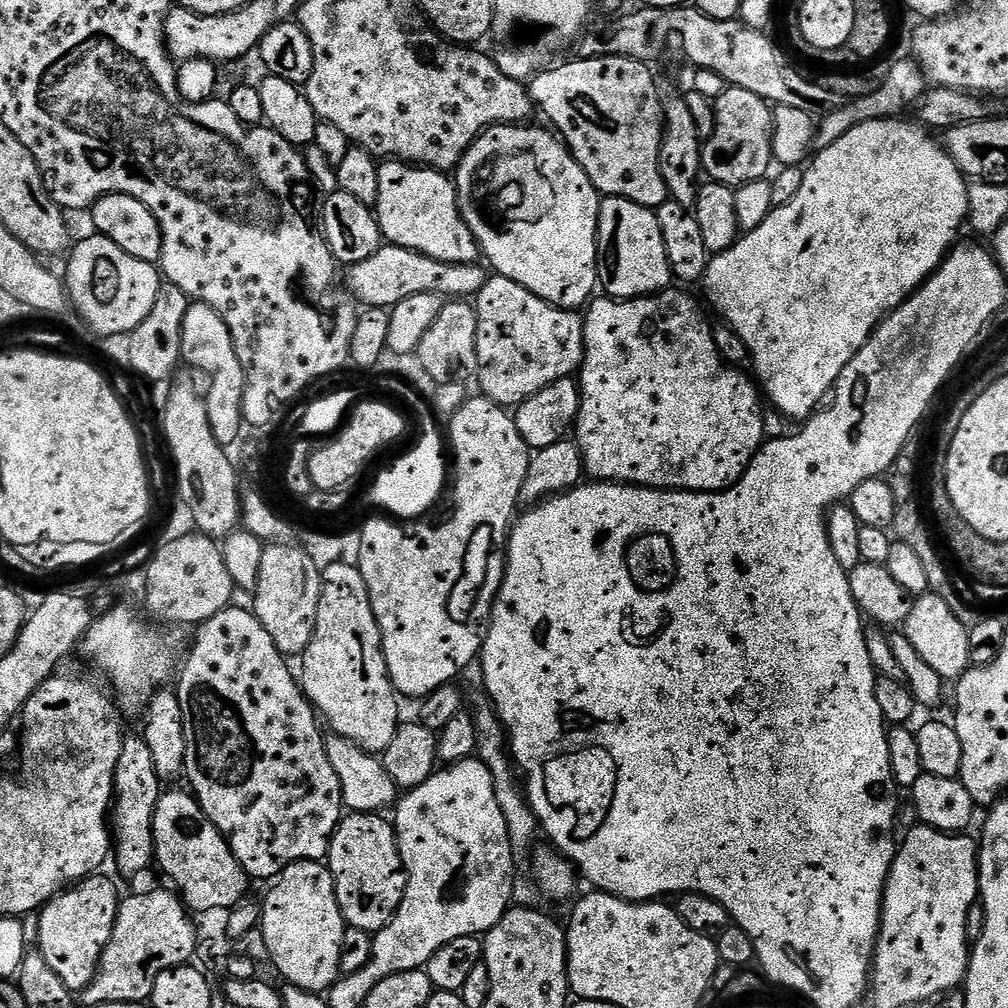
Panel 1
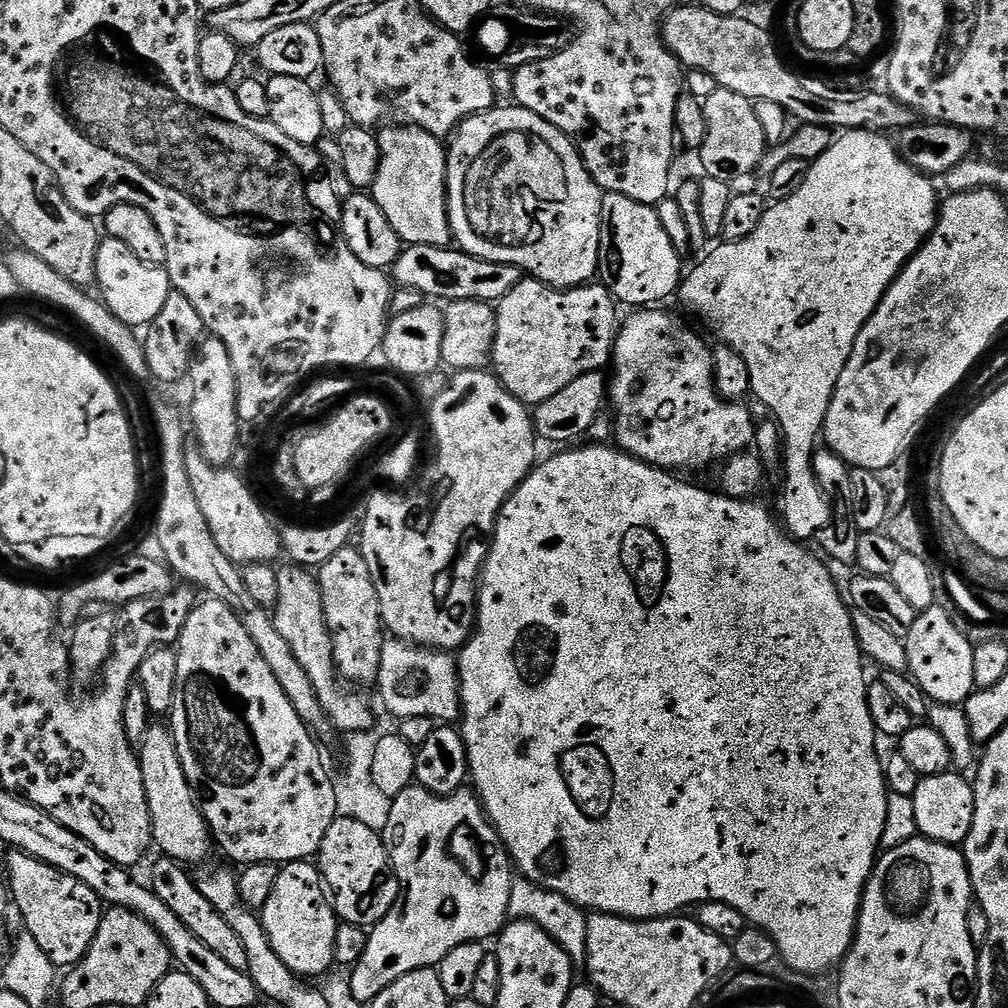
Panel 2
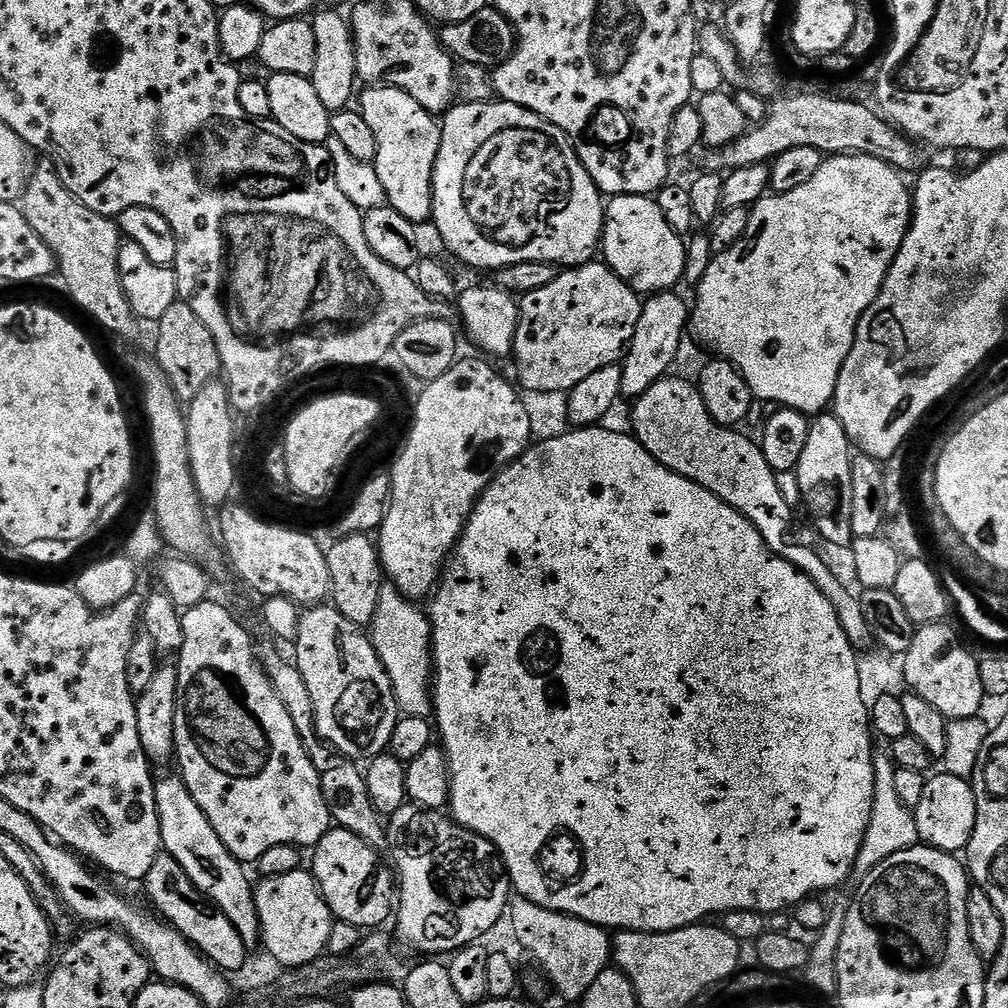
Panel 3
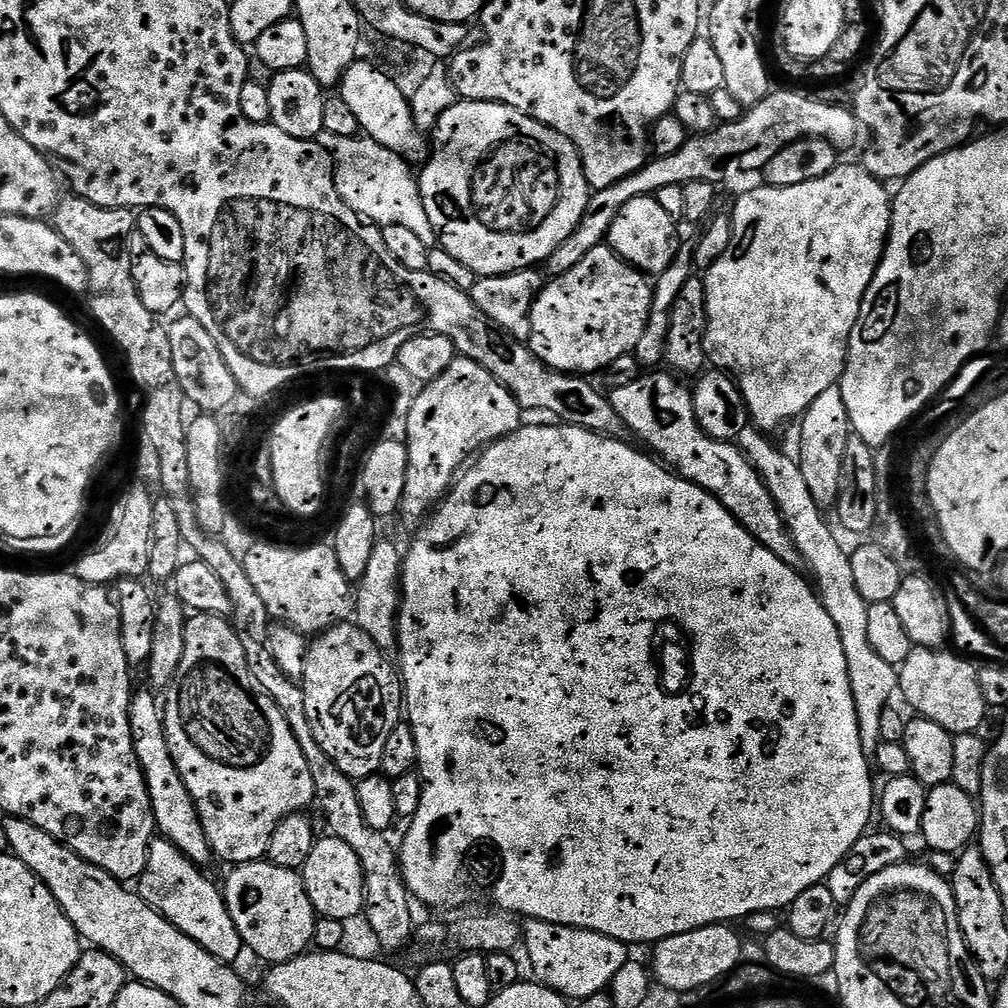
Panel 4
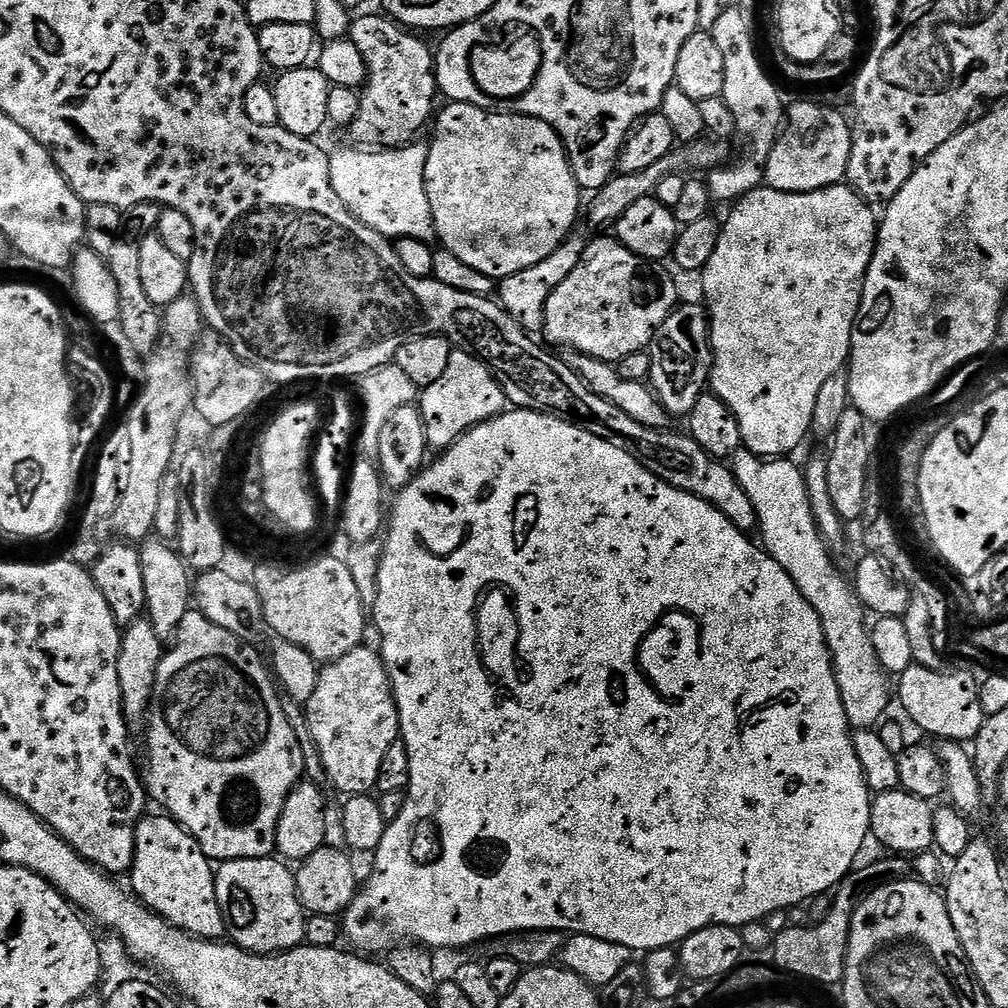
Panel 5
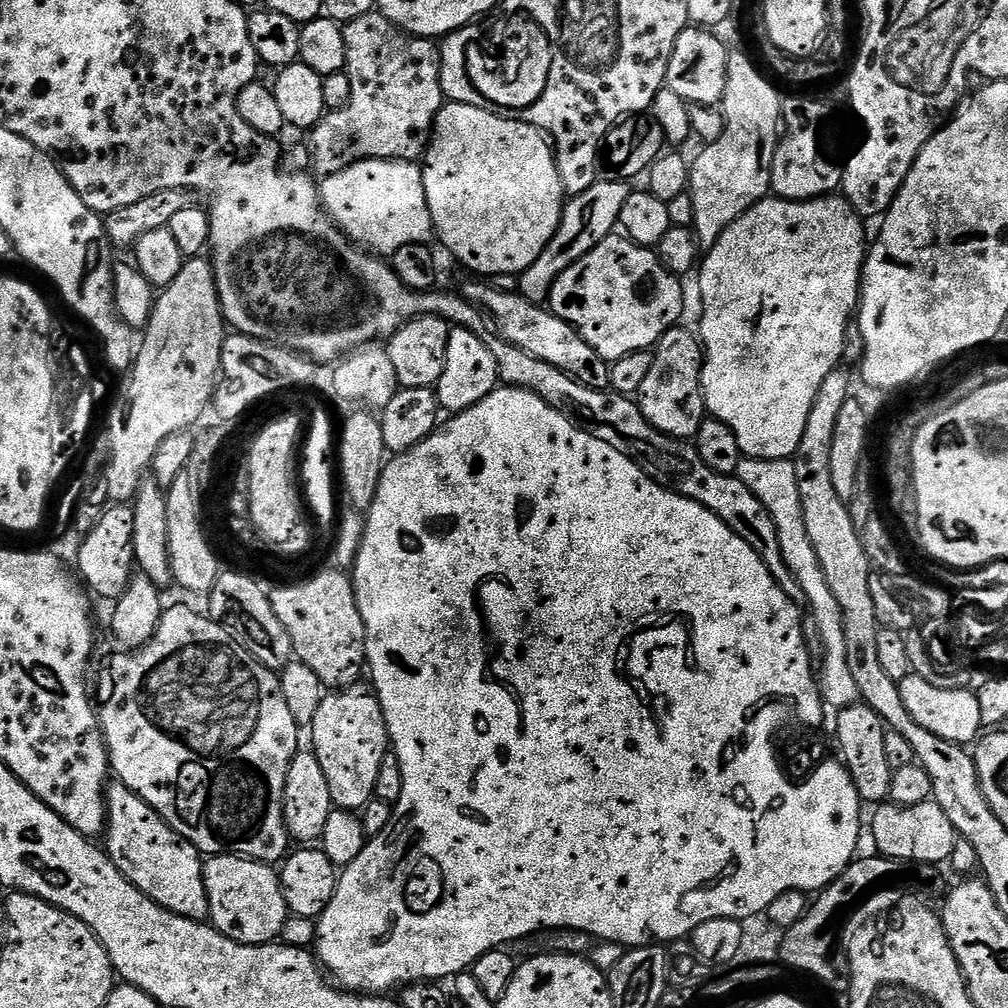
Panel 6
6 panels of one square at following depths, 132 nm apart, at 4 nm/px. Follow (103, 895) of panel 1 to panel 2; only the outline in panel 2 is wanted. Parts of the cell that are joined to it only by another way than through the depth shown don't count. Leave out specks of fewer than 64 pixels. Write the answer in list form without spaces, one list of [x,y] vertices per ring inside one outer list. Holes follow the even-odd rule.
[[[12,850],[7,854],[9,855],[8,873],[6,873],[8,891],[15,911],[17,908],[21,918],[24,919],[23,931],[30,933],[57,969],[72,968],[90,950],[90,942],[94,942],[94,934],[98,934],[98,926],[104,917],[105,905],[98,898],[98,894],[94,894],[94,890],[90,890],[90,886],[86,886],[86,882],[78,882],[78,878],[74,878],[38,858],[27,856],[19,850]]]

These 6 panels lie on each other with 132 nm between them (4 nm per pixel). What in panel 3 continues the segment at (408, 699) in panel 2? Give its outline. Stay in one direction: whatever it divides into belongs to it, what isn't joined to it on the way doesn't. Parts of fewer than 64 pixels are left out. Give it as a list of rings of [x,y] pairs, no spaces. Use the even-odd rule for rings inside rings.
[[[391,584],[380,587],[379,605],[368,625],[369,640],[390,678],[396,705],[403,715],[427,717],[432,710],[432,626],[427,613]]]

